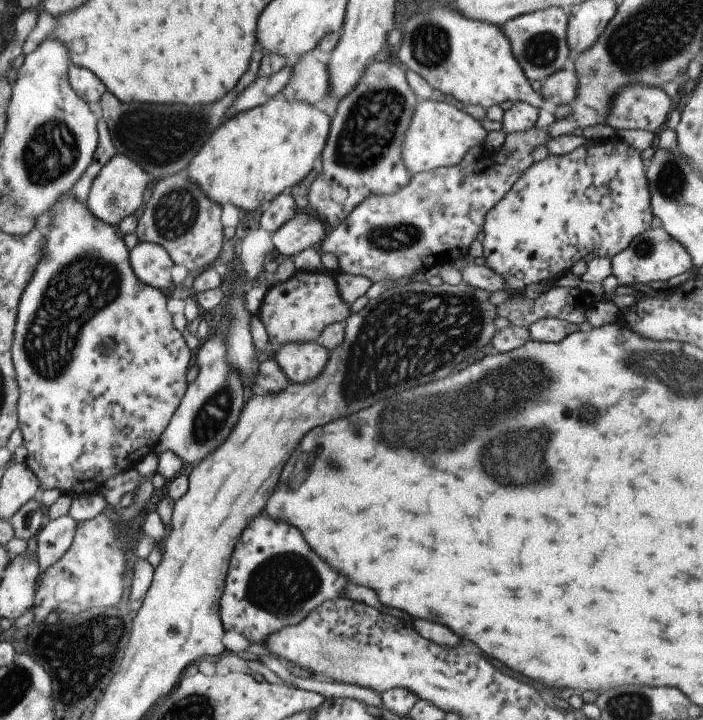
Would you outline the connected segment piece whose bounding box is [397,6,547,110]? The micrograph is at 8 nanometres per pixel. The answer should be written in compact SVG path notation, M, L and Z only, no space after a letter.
M448 6L429 8L425 14L415 14L405 20L400 36L397 58L405 69L416 72L435 92L444 96L451 96L460 104L477 104L481 108L501 104L505 100L521 101L534 106L537 110L547 103L543 96L531 89L531 84L523 74L521 67L511 54L507 37L500 31L500 27L492 24L480 23L464 19L457 12L451 12Z

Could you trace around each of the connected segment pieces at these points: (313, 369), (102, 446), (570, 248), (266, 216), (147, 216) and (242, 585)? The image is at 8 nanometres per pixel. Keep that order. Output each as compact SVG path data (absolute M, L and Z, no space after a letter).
M318 342L283 343L273 354L273 360L292 383L313 380L327 362L328 350Z
M71 190L59 195L48 212L51 213L51 219L47 235L44 236L42 255L19 297L10 346L10 357L19 391L16 400L17 429L21 433L22 445L26 450L23 463L35 475L40 490L57 488L60 494L78 496L84 493L97 493L110 476L133 469L144 456L153 452L160 434L185 392L185 372L188 371L194 352L187 349L181 332L171 323L171 315L166 309L167 297L158 288L137 280L131 270L128 248L118 225L96 219L96 216L88 211L85 202L76 199Z
M617 136L608 138L606 140L585 140L582 145L579 145L570 153L553 156L547 155L543 160L535 161L523 174L519 175L519 180L512 184L511 190L503 195L503 198L495 203L493 208L490 208L482 220L483 241L482 256L485 259L485 266L492 268L493 271L500 274L504 281L504 288L514 290L514 296L509 299L520 299L522 296L518 295L518 290L531 283L541 282L541 280L549 280L555 273L559 271L567 272L573 263L577 260L583 260L588 263L595 257L611 258L618 252L621 252L627 245L634 240L637 235L651 229L651 223L655 216L652 214L650 205L650 190L647 186L647 179L645 176L645 162L639 157L639 151L628 144L625 144Z
M289 190L280 192L266 205L262 206L259 226L272 235L280 226L283 226L295 214L295 202Z
M179 172L175 176L166 176L158 181L154 180L154 183L153 189L146 195L146 199L137 213L135 236L139 241L161 246L172 262L183 266L187 272L193 272L193 270L199 270L199 268L207 268L216 260L221 250L221 245L225 241L220 221L220 206L209 202L209 199L199 192L199 188L195 188L195 184L191 184L187 180L185 172Z
M261 512L241 532L231 552L219 599L219 618L224 631L237 632L251 643L262 644L268 634L297 624L322 602L342 597L343 586L345 578L331 572L307 548L295 528L277 524Z

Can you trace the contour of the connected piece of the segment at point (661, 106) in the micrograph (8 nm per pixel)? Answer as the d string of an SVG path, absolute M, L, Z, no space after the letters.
M633 83L621 87L611 98L606 122L617 129L645 129L657 132L673 109L661 87Z

